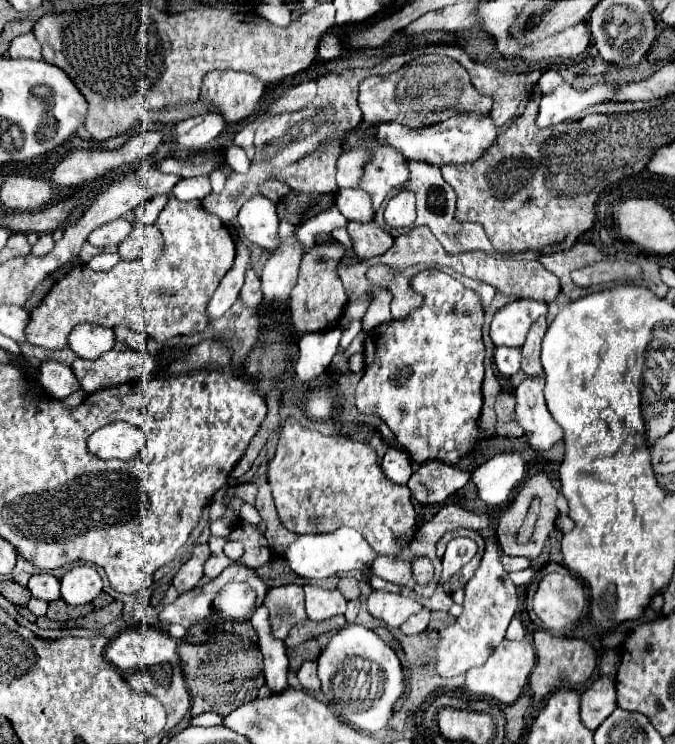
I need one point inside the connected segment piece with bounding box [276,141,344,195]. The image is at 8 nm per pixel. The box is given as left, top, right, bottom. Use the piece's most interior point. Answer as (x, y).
(316, 173)

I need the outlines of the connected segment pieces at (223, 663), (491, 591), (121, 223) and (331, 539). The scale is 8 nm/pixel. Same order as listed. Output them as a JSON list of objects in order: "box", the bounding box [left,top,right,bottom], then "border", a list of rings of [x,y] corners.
[{"box":[178,631,264,717],"border":[[[222,631],[214,637],[214,643],[204,643],[204,645],[180,643],[178,655],[192,697],[192,709],[190,709],[192,717],[206,711],[228,715],[240,705],[254,701],[258,697],[258,689],[264,685],[264,667],[262,667],[264,657],[258,645],[244,637],[238,637],[236,633]]]},{"box":[436,539,516,677],"border":[[[484,539],[484,555],[482,563],[476,569],[474,577],[466,585],[464,613],[446,629],[438,633],[436,643],[436,665],[442,677],[454,677],[466,673],[470,667],[486,663],[492,651],[502,643],[506,635],[506,627],[516,613],[516,585],[510,581],[506,569],[500,563],[502,551],[498,547],[498,539]]]},{"box":[88,219,132,249],"border":[[[116,219],[116,221],[106,223],[104,227],[96,229],[88,237],[88,243],[102,247],[102,249],[110,249],[110,247],[118,247],[130,233],[132,233],[132,223],[128,223],[126,219]]]},{"box":[284,527,376,579],"border":[[[342,527],[326,535],[300,535],[296,543],[288,547],[288,551],[284,553],[284,559],[290,563],[290,567],[300,577],[308,577],[308,579],[326,579],[342,571],[366,569],[374,557],[376,553],[368,547],[364,537],[356,529],[350,529],[350,527]]]}]

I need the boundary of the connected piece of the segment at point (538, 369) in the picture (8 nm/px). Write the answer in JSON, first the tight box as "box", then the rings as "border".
{"box":[522,317,548,377],"border":[[[540,317],[530,327],[528,339],[522,347],[522,371],[528,377],[542,377],[544,375],[542,363],[540,363],[540,343],[542,343],[542,337],[544,337],[546,329],[548,329],[548,321],[546,321],[546,317]]]}

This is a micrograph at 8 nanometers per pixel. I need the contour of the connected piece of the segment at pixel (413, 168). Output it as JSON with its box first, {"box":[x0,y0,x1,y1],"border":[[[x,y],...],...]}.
{"box":[408,161,496,255],"border":[[[410,161],[408,189],[416,195],[418,217],[416,217],[414,225],[426,225],[426,227],[430,227],[430,231],[434,233],[434,237],[442,243],[442,247],[448,253],[464,253],[464,251],[478,249],[478,251],[488,251],[488,253],[496,255],[496,251],[490,247],[490,241],[486,237],[486,231],[480,225],[476,225],[476,223],[458,223],[454,219],[454,191],[442,179],[438,167],[432,167],[428,163]]]}

